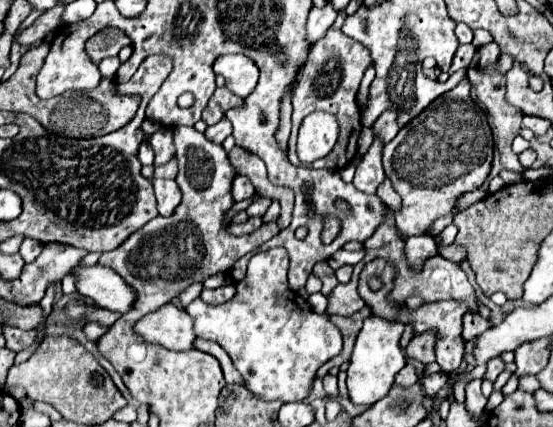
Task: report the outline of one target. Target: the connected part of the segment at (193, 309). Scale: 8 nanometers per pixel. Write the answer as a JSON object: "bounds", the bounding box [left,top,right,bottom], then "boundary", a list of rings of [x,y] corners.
{"bounds":[185,247,343,401],"boundary":[[[275,247],[269,251],[255,253],[249,261],[247,275],[243,281],[237,283],[237,293],[233,299],[227,303],[213,307],[201,301],[199,297],[191,301],[185,311],[195,319],[195,333],[201,339],[209,339],[219,343],[231,357],[235,369],[243,375],[245,387],[251,393],[257,393],[257,397],[267,399],[267,401],[303,401],[313,385],[315,371],[333,359],[335,355],[341,353],[343,347],[343,337],[339,327],[329,319],[329,313],[317,315],[311,305],[295,291],[289,289],[287,285],[287,267],[289,267],[289,257],[283,247]]]}

